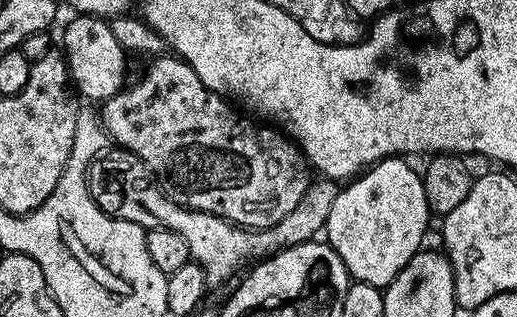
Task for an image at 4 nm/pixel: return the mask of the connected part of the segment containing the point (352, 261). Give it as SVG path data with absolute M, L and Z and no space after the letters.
M400 156L377 162L355 180L349 181L334 200L334 208L330 208L326 241L334 248L334 252L338 252L338 256L342 256L342 264L346 264L349 279L387 288L398 276L398 272L402 272L402 268L406 268L406 264L410 264L412 257L419 254L425 245L424 233L428 230L430 211L424 180L404 162L407 161Z

